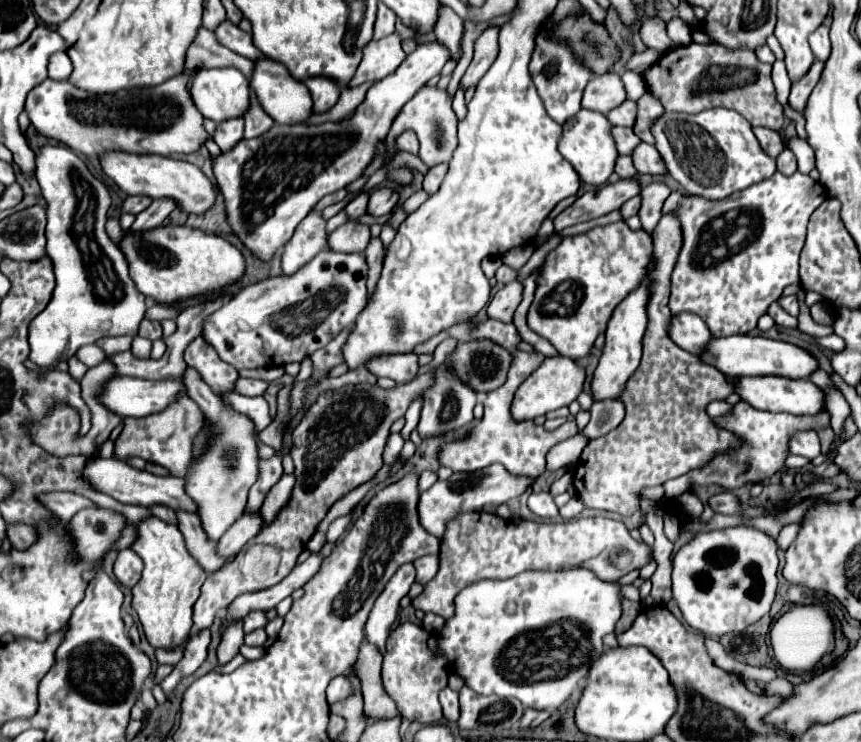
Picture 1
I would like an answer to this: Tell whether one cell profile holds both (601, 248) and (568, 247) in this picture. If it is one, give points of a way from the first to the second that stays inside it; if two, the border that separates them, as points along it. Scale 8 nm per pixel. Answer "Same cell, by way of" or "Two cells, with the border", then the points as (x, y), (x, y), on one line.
Same cell, by way of (582, 251)

